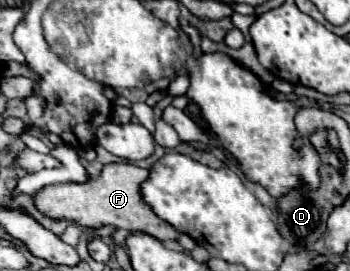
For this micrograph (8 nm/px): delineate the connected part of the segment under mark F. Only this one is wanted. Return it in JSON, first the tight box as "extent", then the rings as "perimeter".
{"extent":[34,164,178,242],"perimeter":[[[108,164],[104,166],[98,178],[92,178],[84,184],[54,184],[44,186],[34,194],[34,206],[52,220],[68,220],[84,228],[98,230],[102,226],[124,228],[128,232],[142,232],[150,234],[160,242],[176,240],[178,232],[164,224],[146,204],[140,204],[140,182],[144,182],[148,170],[132,166],[132,164]]]}

